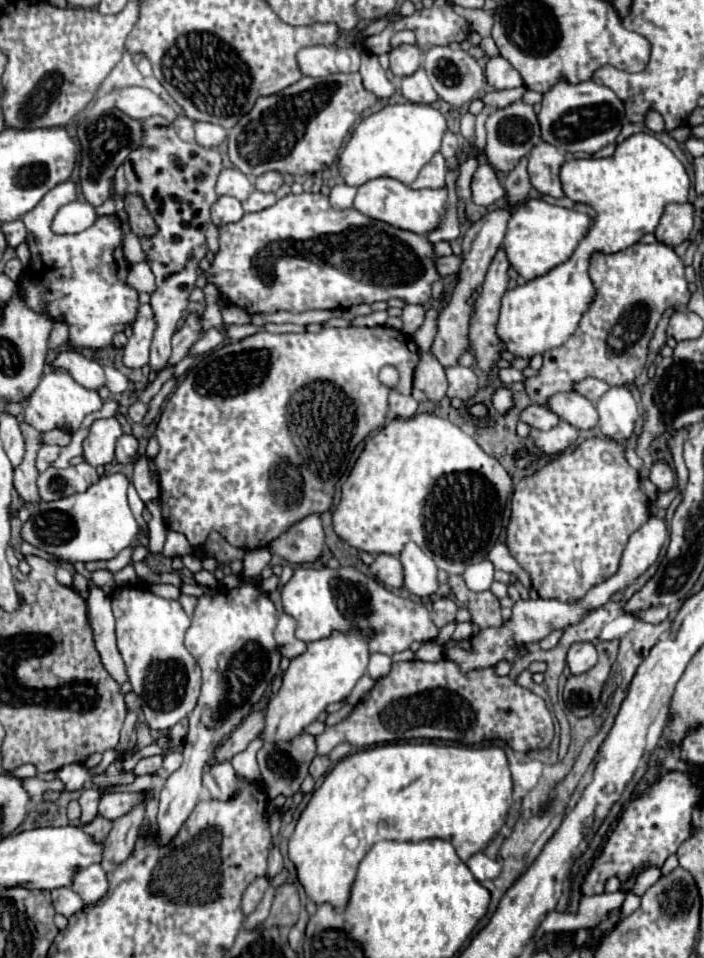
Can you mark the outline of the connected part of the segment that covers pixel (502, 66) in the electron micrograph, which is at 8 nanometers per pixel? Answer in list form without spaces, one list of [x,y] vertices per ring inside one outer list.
[[[494,56],[486,64],[486,78],[488,84],[496,90],[506,90],[506,88],[518,88],[522,86],[522,76],[520,72],[502,56]]]

